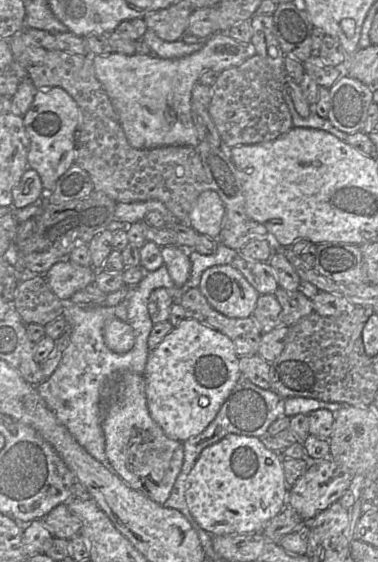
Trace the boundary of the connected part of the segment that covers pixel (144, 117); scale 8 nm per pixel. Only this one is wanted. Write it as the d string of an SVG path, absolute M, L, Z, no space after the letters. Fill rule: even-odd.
M216 32L203 43L200 50L176 59L141 53L91 55L95 75L110 98L126 139L133 148L197 146L200 141L193 123L191 98L200 75L205 70L221 72L238 66L256 54L251 44L240 43L227 32Z

